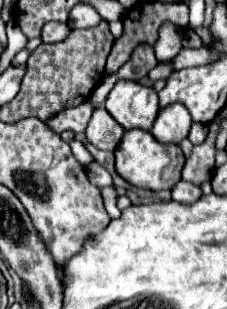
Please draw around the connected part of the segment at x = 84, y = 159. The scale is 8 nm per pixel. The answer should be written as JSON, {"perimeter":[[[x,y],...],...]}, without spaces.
{"perimeter":[[[72,139],[68,145],[70,145],[70,149],[72,149],[74,157],[76,157],[76,159],[78,159],[82,165],[88,165],[88,163],[92,161],[92,155],[88,153],[88,149],[86,149],[86,147],[84,147],[84,145],[82,145],[78,139]]]}

